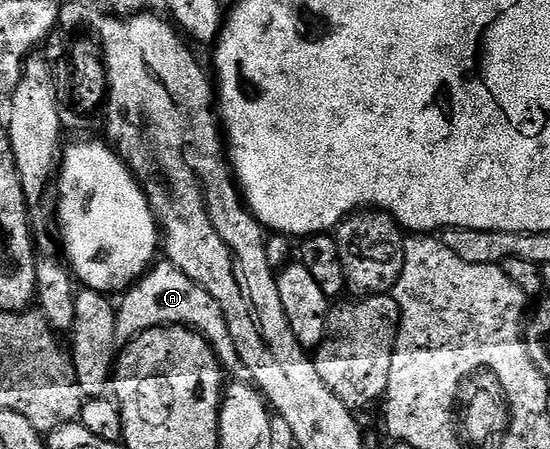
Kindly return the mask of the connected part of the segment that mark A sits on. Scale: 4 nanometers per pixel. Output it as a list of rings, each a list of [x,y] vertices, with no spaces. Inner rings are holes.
[[[166,262],[157,263],[150,268],[131,288],[125,291],[119,301],[115,322],[115,340],[117,347],[131,343],[138,332],[156,327],[169,327],[181,324],[202,333],[208,344],[214,349],[225,373],[237,383],[249,383],[251,376],[238,354],[229,324],[222,314],[221,304],[202,286],[198,286],[186,274],[171,268]],[[161,263],[161,264],[160,264]],[[160,264],[160,265],[159,265]]]

